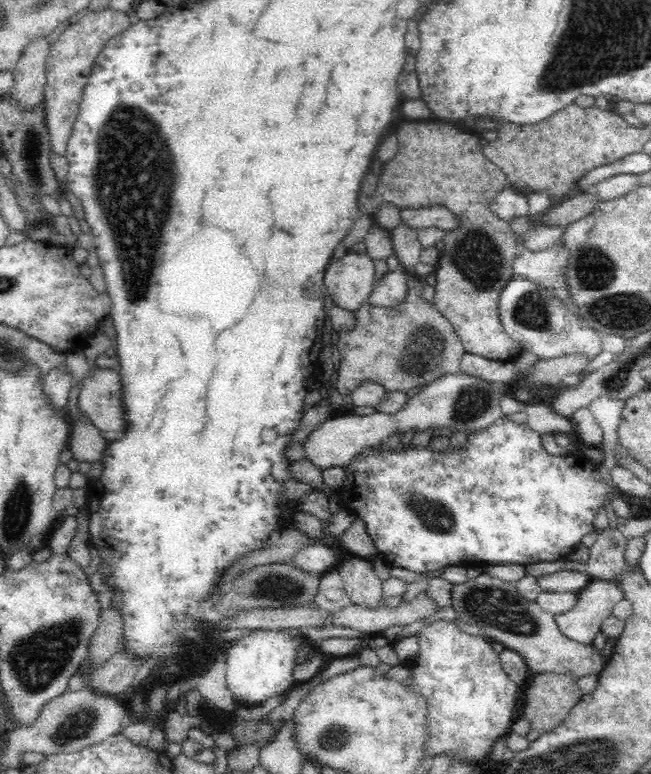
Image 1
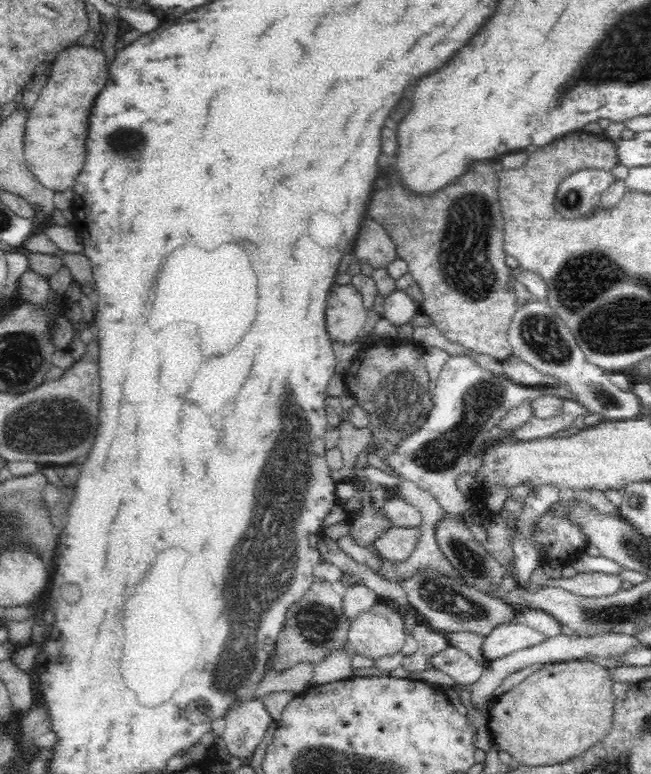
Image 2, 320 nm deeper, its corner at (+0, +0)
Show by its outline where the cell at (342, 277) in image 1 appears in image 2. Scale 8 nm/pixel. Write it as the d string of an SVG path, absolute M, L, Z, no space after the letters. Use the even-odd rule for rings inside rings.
M333 283L327 296L325 318L332 342L350 344L360 336L366 323L367 309L356 285Z

